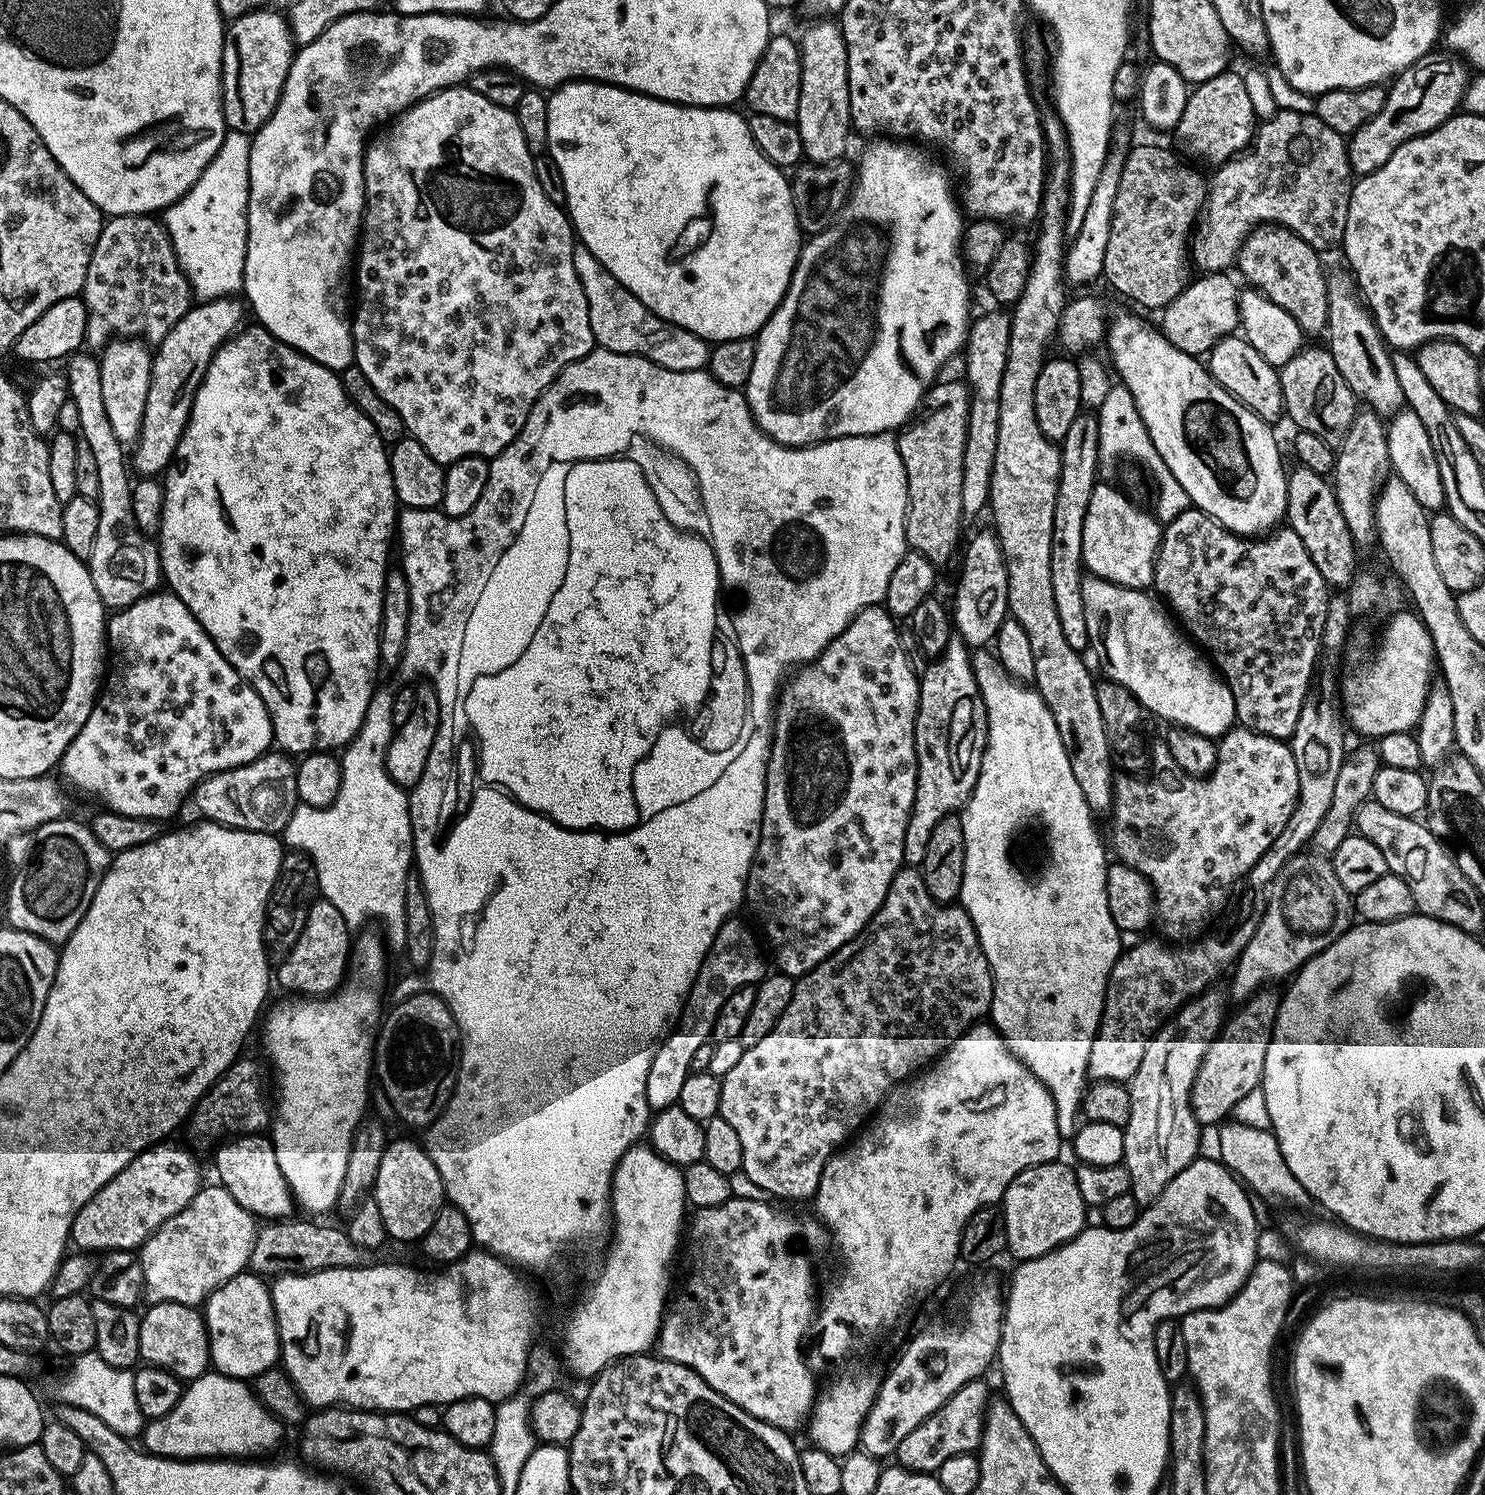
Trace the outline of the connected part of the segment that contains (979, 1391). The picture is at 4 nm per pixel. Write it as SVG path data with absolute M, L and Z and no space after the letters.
M981 1378L966 1382L958 1394L950 1394L950 1398L926 1422L918 1422L902 1442L898 1442L894 1460L899 1467L909 1468L911 1472L927 1472L935 1474L954 1454L975 1453L982 1442L984 1433L984 1414L990 1403L987 1379Z

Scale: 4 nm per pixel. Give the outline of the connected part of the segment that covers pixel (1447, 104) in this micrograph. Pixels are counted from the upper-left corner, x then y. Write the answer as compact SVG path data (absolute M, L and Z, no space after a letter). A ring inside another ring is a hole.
M1456 58L1432 59L1411 64L1399 73L1391 81L1384 108L1378 110L1378 114L1374 114L1370 122L1366 122L1352 133L1347 145L1348 161L1352 164L1353 173L1363 174L1378 170L1378 166L1382 166L1386 158L1390 158L1390 154L1398 150L1398 146L1442 126L1442 122L1457 115L1464 102L1464 92L1468 89L1469 65Z

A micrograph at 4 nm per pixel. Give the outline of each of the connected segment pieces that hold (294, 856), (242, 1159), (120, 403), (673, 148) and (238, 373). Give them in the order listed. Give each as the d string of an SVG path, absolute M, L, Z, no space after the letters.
M285 851L264 915L264 947L273 965L279 966L294 950L294 942L298 942L298 934L306 926L306 914L310 914L310 906L317 898L318 874L314 862L304 852Z
M264 1134L228 1138L216 1152L216 1176L221 1188L225 1188L234 1202L264 1222L276 1222L293 1215L294 1197L282 1170L278 1166L276 1148Z
M139 338L111 340L98 356L102 374L102 402L106 405L106 418L110 418L110 426L118 442L125 446L135 445L140 438L140 427L144 421L146 398L152 377L152 358L153 353L149 345Z
M573 80L560 85L548 96L546 110L546 152L557 163L562 176L564 204L579 243L588 248L590 254L594 254L594 258L602 262L605 270L614 274L619 284L626 286L626 290L630 290L630 294L634 294L634 298L642 302L642 306L649 308L658 318L690 330L709 342L755 337L759 333L782 302L802 247L802 233L794 210L792 185L785 169L774 166L770 158L760 153L750 134L747 119L732 111L736 110L728 106L694 108L690 104L672 104L669 100L658 99L657 96L633 92L631 88L598 80Z
M263 326L255 327L237 331L214 354L196 391L184 436L162 473L164 505L158 533L160 571L167 587L191 610L230 666L234 666L262 698L270 714L273 741L281 744L279 747L288 754L332 752L343 749L358 734L362 718L366 718L366 706L378 684L376 667L382 664L379 632L384 577L390 569L388 539L391 536L393 539L398 524L398 501L388 465L389 449L378 430L374 430L374 422L350 402L344 381L337 373L284 344Z

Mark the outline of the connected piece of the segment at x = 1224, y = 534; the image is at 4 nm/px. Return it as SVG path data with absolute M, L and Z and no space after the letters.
M1195 506L1188 507L1184 513L1180 513L1173 521L1163 525L1160 551L1156 554L1154 588L1166 601L1167 607L1174 613L1175 619L1182 625L1183 631L1211 657L1220 675L1224 677L1225 684L1234 694L1237 721L1252 732L1266 734L1275 740L1291 741L1302 703L1300 684L1308 684L1311 680L1313 683L1314 673L1317 671L1316 655L1321 655L1322 652L1320 635L1324 633L1326 608L1330 595L1330 585L1322 578L1318 566L1314 566L1314 558L1310 558L1306 546L1302 546L1302 538L1298 538L1298 534L1293 528L1287 526L1280 526L1269 531L1263 538L1237 536L1230 529L1223 528L1215 518L1208 516L1199 508Z

